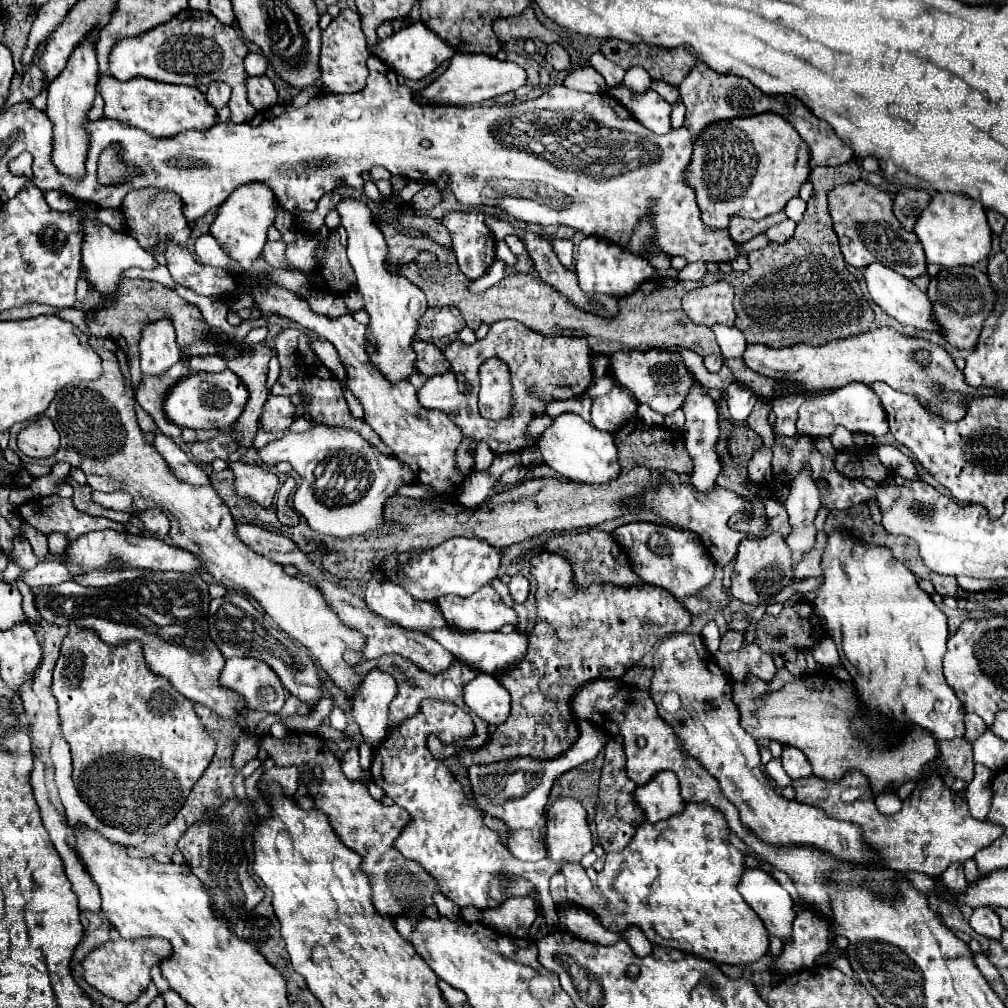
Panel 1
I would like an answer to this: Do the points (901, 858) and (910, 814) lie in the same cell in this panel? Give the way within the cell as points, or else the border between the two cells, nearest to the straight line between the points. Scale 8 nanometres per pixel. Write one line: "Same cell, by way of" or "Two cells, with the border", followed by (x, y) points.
Same cell, by way of (901, 844)

